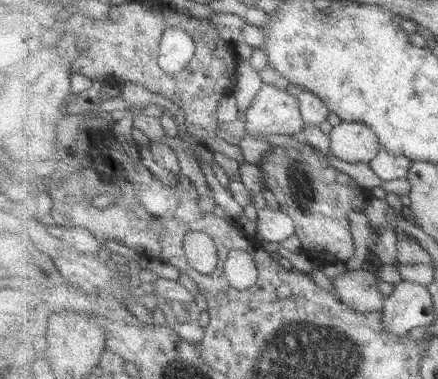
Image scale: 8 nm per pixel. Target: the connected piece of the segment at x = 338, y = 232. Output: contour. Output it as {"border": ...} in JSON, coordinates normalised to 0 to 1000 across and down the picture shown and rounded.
{"border":[[[626,385],[587,433],[600,454],[605,496],[630,515],[642,557],[676,594],[689,668],[717,686],[788,691],[808,675],[795,565],[831,559],[847,515],[808,470],[763,443],[726,393]]]}

